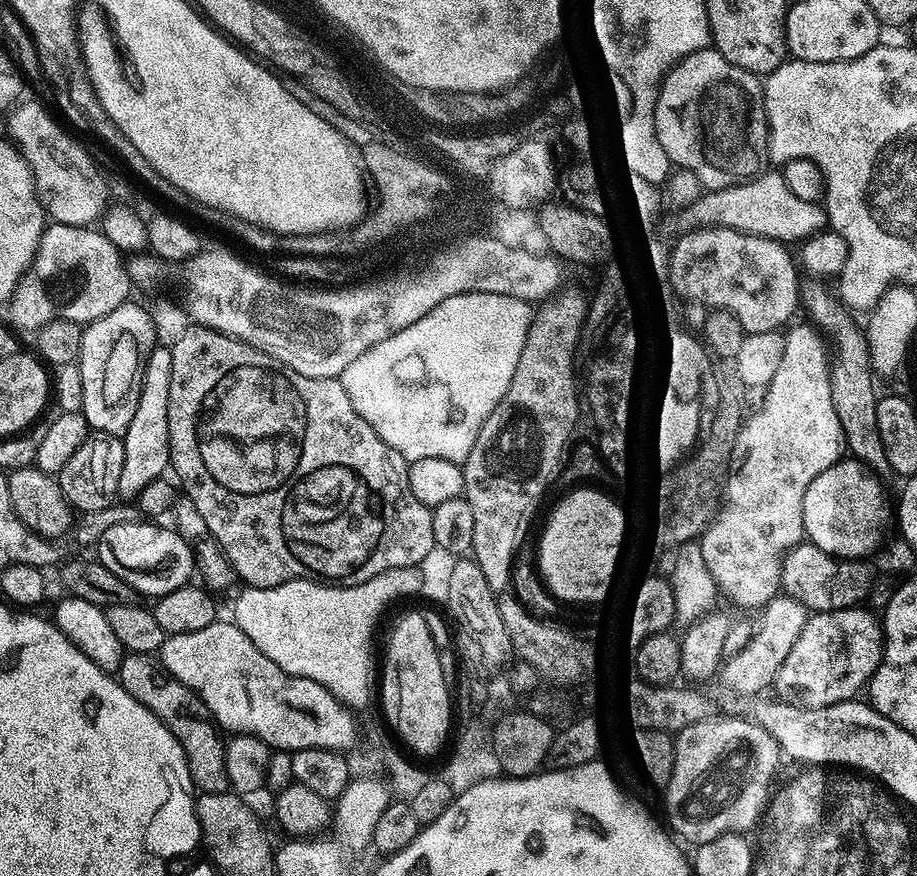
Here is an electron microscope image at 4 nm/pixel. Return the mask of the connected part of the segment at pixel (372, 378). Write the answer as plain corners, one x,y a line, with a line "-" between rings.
480,292
446,298
413,325
370,346
348,364
338,377
356,413
375,430
378,438
382,438
382,442
386,442
397,457
405,456
405,461
442,458
463,465
464,459
470,454
470,446
474,446
480,424
490,414
492,407
476,400
474,388
474,380
478,384
478,366
482,362
482,354
474,344
474,302
480,300

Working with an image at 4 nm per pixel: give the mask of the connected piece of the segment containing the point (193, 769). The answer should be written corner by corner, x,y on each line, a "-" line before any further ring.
127,653
120,667
118,679
126,694
130,694
130,698
142,702
142,706
146,706
146,710
150,710
168,727
170,734
178,738
186,754
192,788
201,793
229,791
224,753
225,737
218,731
217,725
209,719
208,707
196,693
166,672
163,664
152,654

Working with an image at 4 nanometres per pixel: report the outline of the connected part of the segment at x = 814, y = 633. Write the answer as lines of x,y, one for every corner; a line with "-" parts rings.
867,607
843,608
809,615
798,642
792,647
792,688
810,708
825,708
851,700
881,667
886,647
881,621
867,612

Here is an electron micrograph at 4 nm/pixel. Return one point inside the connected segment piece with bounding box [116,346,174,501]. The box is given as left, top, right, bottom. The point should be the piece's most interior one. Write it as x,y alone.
147,455

